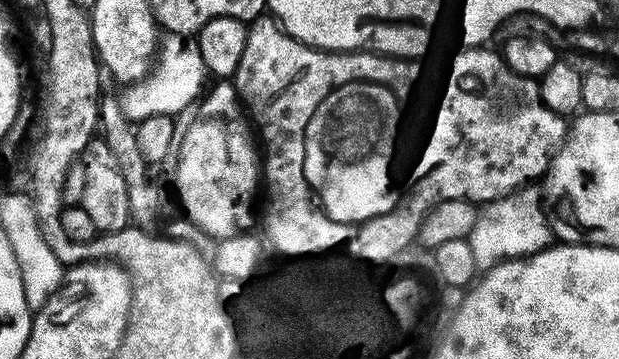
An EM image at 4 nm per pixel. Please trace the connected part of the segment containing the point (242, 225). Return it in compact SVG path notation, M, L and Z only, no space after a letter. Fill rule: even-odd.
M228 82L218 84L204 104L205 114L212 117L190 125L188 133L185 136L183 133L179 141L176 188L188 211L187 219L208 236L223 238L251 229L248 227L252 224L252 203L256 200L256 187L262 184L262 156L253 129L243 115L233 118L229 136L227 126L216 117L230 115L232 107L238 104L235 87Z

